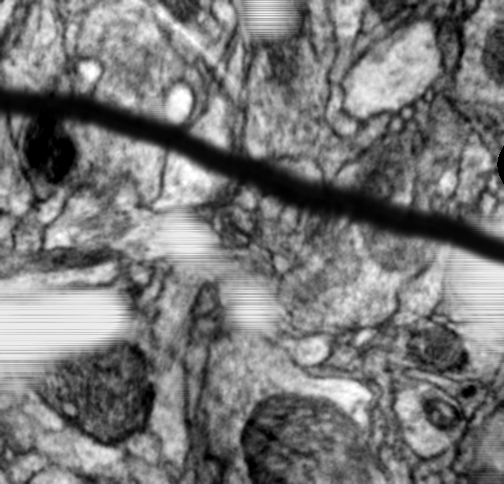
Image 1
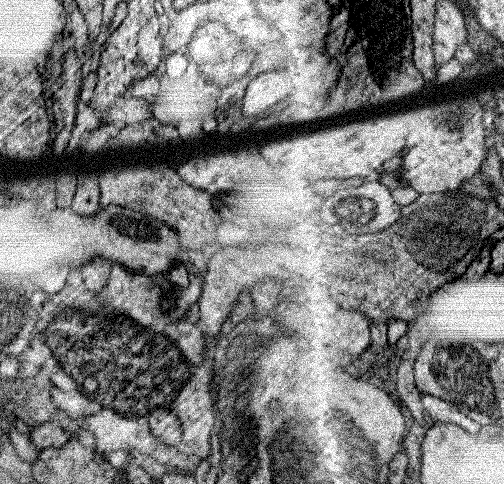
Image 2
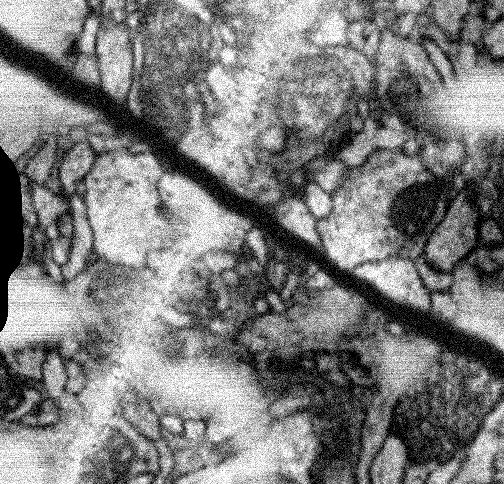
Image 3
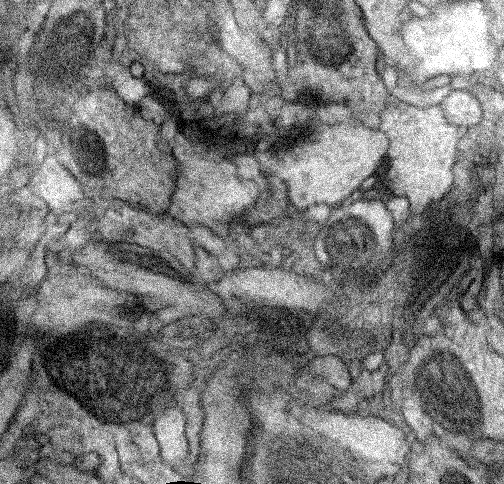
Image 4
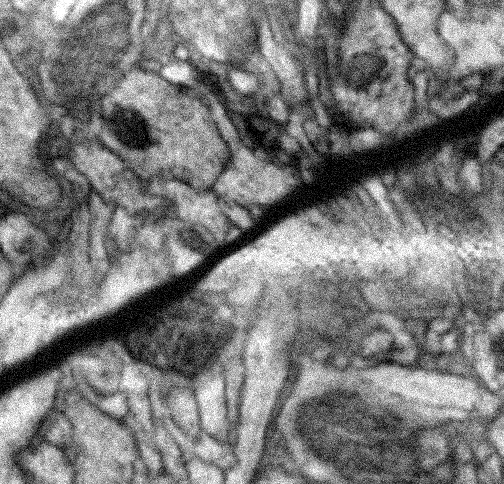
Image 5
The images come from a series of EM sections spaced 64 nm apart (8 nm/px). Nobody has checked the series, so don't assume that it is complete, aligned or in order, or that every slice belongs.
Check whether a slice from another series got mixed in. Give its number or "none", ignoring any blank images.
none

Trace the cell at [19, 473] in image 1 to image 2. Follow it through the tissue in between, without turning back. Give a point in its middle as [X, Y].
[46, 435]

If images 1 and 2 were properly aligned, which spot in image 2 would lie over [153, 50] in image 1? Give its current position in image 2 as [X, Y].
[244, 46]

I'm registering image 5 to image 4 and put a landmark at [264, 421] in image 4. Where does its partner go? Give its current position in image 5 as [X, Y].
[300, 373]

